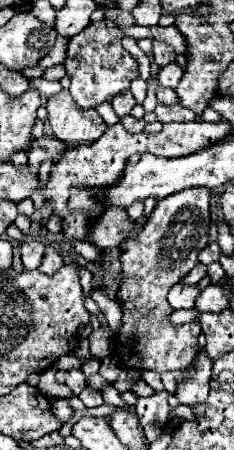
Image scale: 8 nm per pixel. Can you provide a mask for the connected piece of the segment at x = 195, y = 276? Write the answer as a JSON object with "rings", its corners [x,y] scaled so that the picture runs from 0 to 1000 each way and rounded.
{"rings":[[[850,584],[850,589],[833,589],[825,593],[825,602],[782,620],[782,629],[808,629],[808,633],[842,633],[868,616],[885,611],[885,593],[868,589],[868,584]]]}

